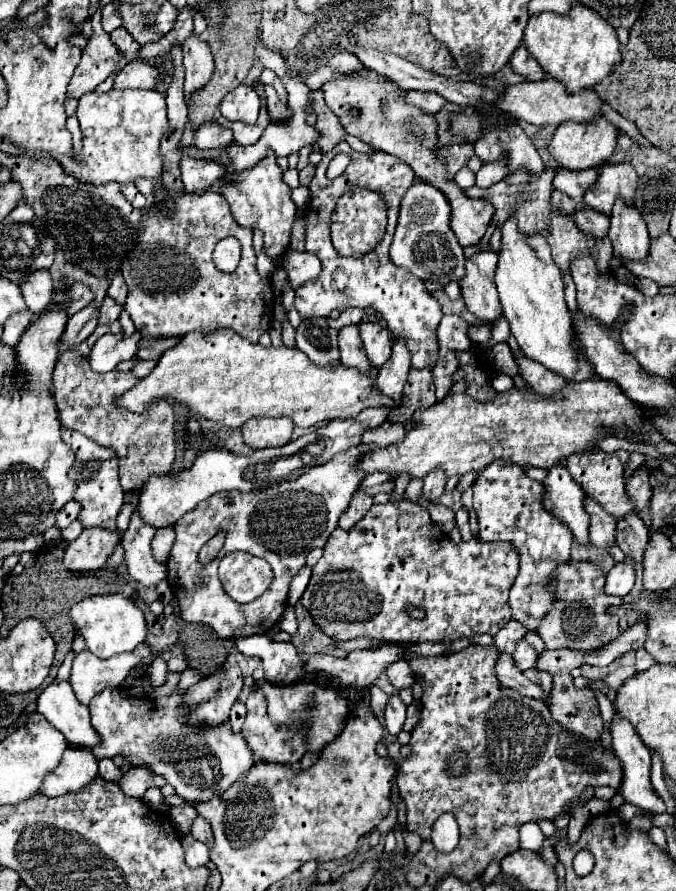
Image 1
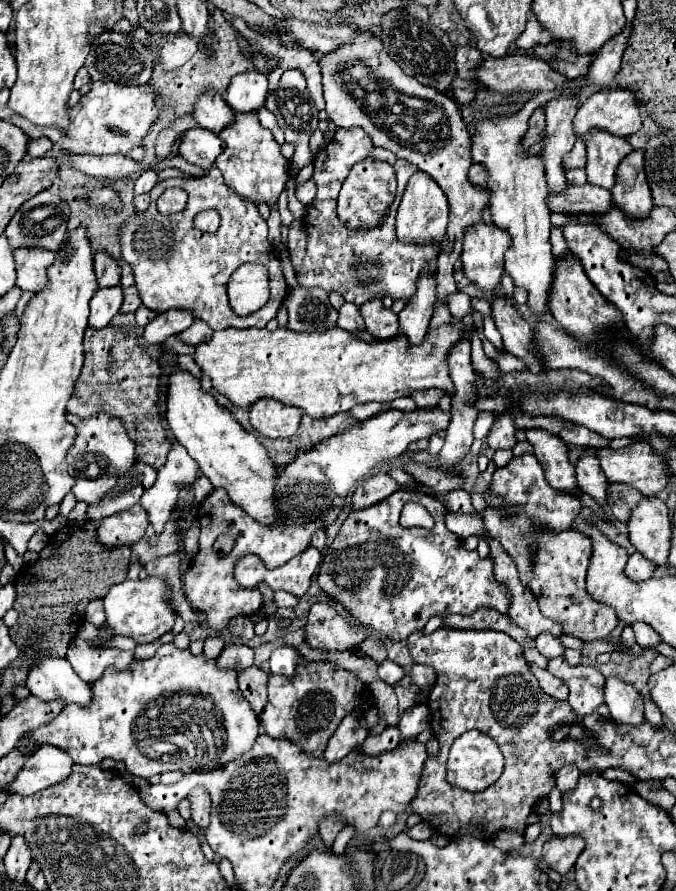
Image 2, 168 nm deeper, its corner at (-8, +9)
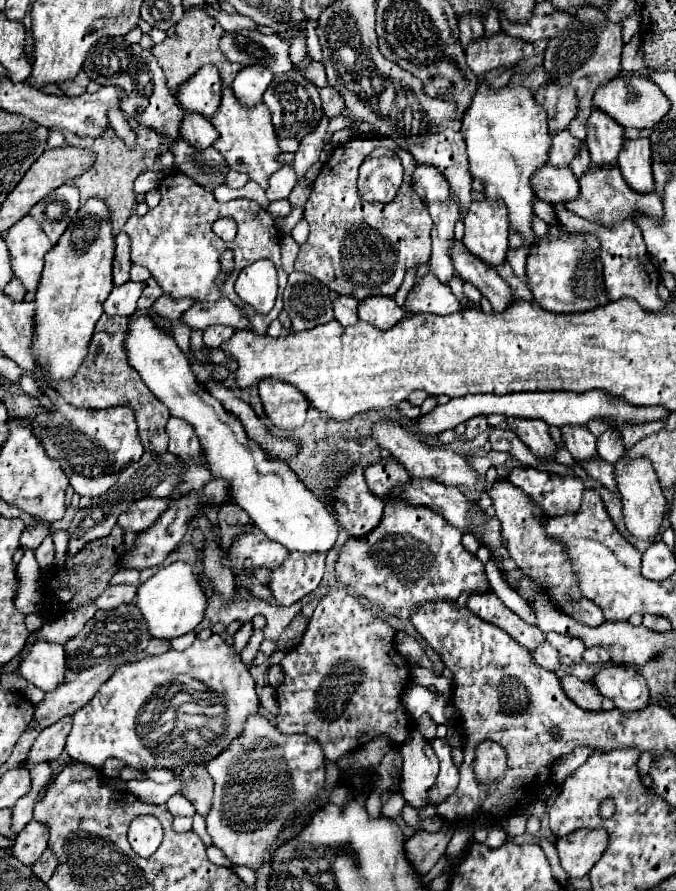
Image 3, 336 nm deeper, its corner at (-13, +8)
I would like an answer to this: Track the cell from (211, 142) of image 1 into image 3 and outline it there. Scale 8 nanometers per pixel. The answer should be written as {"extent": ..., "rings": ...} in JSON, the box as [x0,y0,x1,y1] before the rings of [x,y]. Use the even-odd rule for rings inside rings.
{"extent":[180,66,222,118],"rings":[[[204,66],[180,90],[180,104],[188,112],[212,118],[222,102],[222,80],[216,66]]]}

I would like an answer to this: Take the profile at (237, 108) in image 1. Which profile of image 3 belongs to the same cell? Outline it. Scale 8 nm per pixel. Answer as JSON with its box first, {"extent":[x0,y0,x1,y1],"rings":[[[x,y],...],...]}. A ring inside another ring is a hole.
{"extent":[232,66,272,108],"rings":[[[248,66],[240,70],[236,80],[232,82],[232,90],[242,106],[254,108],[256,104],[262,102],[262,96],[270,86],[270,82],[272,82],[272,72],[268,68]]]}

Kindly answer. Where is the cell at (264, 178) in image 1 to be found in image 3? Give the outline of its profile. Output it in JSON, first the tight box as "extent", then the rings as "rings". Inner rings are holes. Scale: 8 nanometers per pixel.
{"extent":[210,86,284,190],"rings":[[[224,86],[222,106],[216,112],[216,118],[212,118],[210,122],[220,132],[220,138],[216,140],[214,148],[226,158],[228,166],[236,172],[246,172],[250,176],[250,180],[258,182],[266,190],[268,178],[284,166],[278,160],[282,152],[278,148],[278,140],[276,140],[276,132],[274,132],[268,108],[264,104],[260,104],[260,106],[254,106],[252,110],[244,110],[244,106],[240,106],[236,102],[232,90],[228,86]]]}

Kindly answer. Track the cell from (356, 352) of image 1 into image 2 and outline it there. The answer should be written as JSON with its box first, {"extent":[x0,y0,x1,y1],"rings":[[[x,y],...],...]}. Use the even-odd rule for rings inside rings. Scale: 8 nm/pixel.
{"extent":[337,303,365,331],"rings":[[[343,303],[341,309],[339,309],[337,325],[341,329],[345,329],[345,331],[361,331],[361,329],[365,329],[365,323],[363,323],[363,317],[359,313],[359,307],[351,305],[351,303]]]}

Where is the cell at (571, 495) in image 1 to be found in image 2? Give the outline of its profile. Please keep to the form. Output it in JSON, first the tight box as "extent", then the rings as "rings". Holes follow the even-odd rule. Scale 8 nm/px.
{"extent":[525,429,575,493],"rings":[[[525,429],[525,437],[533,445],[533,453],[545,471],[547,483],[559,491],[575,493],[575,467],[567,459],[565,443],[545,429]]]}

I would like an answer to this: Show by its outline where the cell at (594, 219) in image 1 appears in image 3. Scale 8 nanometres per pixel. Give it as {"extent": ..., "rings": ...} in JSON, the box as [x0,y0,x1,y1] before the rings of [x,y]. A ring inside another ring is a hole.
{"extent":[532,166,580,204],"rings":[[[544,166],[544,170],[532,178],[532,188],[536,190],[536,196],[548,204],[566,204],[580,196],[578,178],[570,168]]]}

